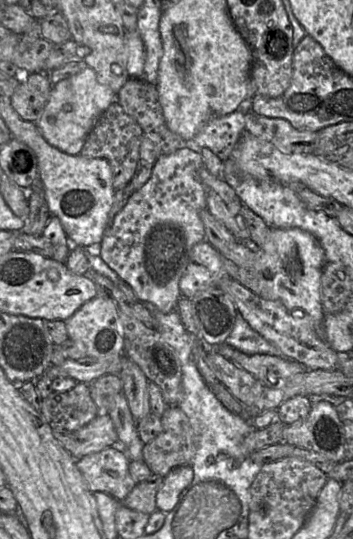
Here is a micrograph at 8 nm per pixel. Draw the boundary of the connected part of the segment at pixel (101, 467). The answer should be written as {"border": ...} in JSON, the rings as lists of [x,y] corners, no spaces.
{"border":[[[119,446],[76,459],[76,465],[92,492],[104,492],[122,502],[136,483],[129,472],[130,461]]]}

